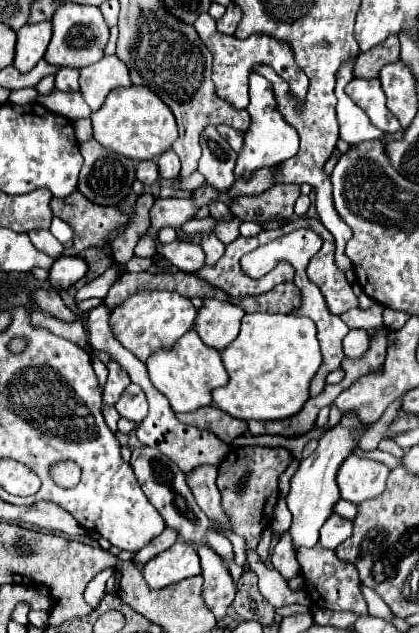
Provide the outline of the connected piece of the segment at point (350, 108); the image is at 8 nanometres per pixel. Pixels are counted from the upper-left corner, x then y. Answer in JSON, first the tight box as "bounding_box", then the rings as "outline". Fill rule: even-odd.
{"bounding_box":[336,65,384,145],"outline":[[[344,65],[344,69],[340,69],[340,77],[336,81],[336,97],[338,97],[336,115],[340,125],[340,139],[346,141],[348,145],[358,145],[362,141],[378,139],[384,133],[380,133],[380,129],[376,129],[368,121],[366,113],[360,107],[356,107],[352,99],[348,99],[344,93],[344,87],[352,81],[352,67],[354,65]]]}

